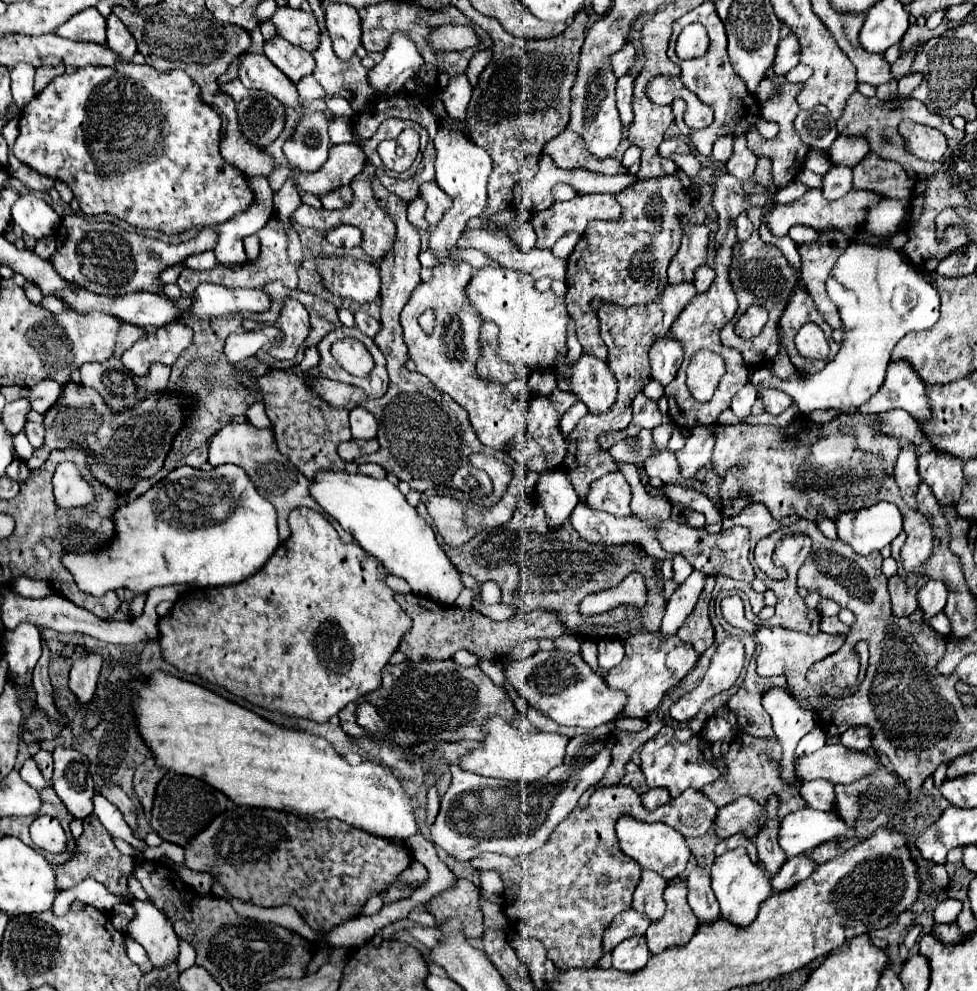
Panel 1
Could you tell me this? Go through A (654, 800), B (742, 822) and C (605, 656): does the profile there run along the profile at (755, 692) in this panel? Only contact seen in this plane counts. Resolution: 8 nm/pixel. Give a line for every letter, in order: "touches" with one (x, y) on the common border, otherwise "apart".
A: apart
B: apart
C: apart

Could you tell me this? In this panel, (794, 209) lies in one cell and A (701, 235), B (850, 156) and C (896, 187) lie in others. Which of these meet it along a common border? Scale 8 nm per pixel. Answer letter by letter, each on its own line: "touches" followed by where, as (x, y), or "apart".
A: apart
B: apart
C: touches (871, 190)

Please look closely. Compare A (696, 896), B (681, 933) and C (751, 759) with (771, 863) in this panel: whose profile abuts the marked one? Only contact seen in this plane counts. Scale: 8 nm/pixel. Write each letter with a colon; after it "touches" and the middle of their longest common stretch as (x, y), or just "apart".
A: apart
B: apart
C: touches (780, 803)

